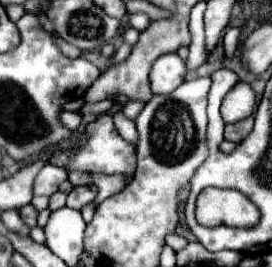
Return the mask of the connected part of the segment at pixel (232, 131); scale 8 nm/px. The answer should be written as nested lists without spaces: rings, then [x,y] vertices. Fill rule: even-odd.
[[[248,116],[248,118],[244,118],[240,122],[234,122],[234,124],[226,124],[224,140],[240,144],[252,132],[252,126],[254,126],[254,116]]]

